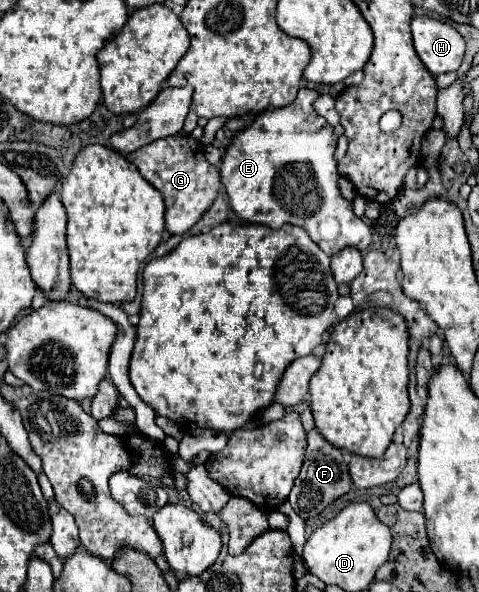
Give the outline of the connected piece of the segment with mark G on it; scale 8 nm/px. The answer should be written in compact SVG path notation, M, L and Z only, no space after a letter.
M183 130L175 136L155 140L127 154L127 160L133 162L141 176L163 194L163 200L167 204L165 222L169 234L183 234L191 230L193 224L209 210L221 188L219 168L207 162L203 146Z

